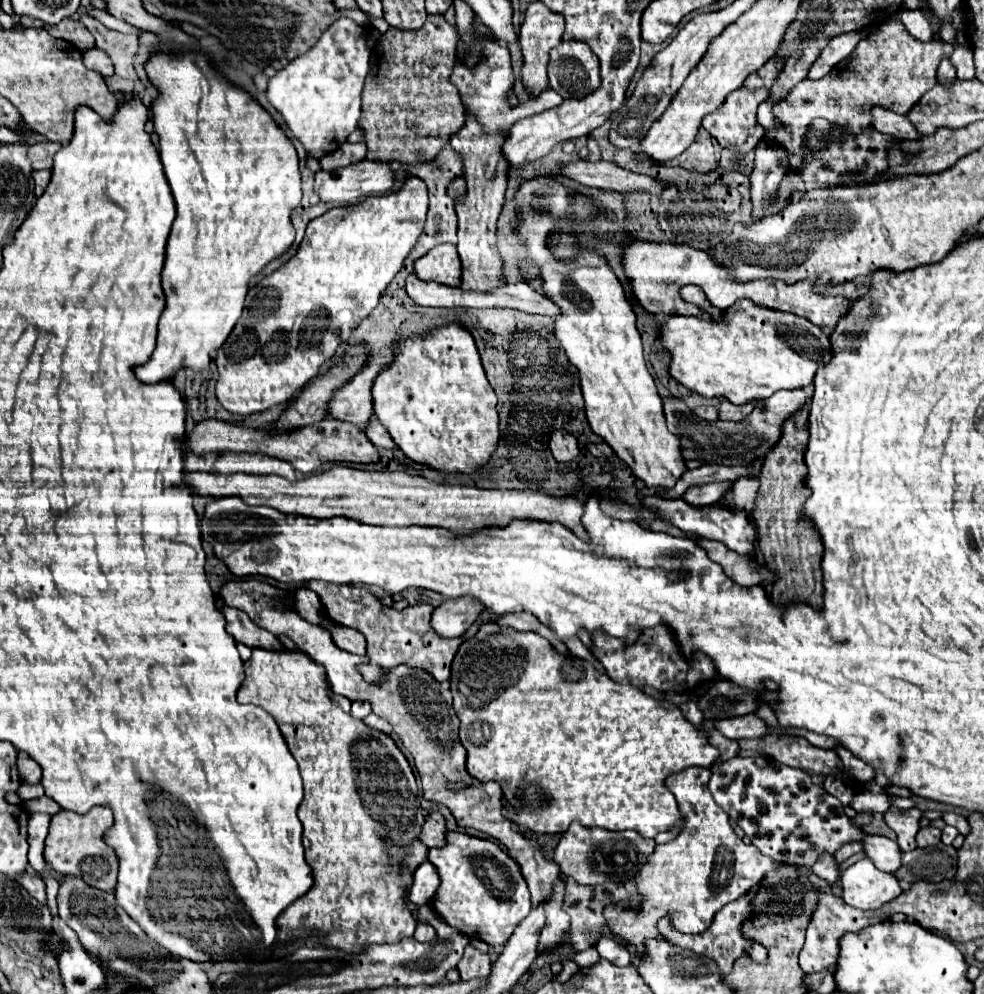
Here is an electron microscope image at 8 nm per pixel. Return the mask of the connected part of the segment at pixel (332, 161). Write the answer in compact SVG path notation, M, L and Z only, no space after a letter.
M358 142L358 144L340 144L338 150L326 154L320 158L320 166L322 170L334 170L338 166L348 166L348 164L354 164L354 162L360 162L366 158L366 144L364 142Z

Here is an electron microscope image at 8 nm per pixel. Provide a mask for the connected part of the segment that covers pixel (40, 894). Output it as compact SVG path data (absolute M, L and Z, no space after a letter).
M22 872L22 876L16 876L16 880L20 882L20 886L24 890L28 890L28 894L32 898L38 898L40 902L46 902L46 892L44 892L44 882L38 874L28 874L28 872Z

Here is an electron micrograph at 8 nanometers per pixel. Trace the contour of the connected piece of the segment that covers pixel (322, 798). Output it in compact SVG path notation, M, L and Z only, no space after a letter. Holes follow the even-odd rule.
M256 648L252 650L252 658L244 662L244 670L246 678L238 688L238 702L256 704L276 720L294 760L298 762L304 782L300 822L304 826L306 862L312 868L314 884L308 894L300 896L278 916L276 942L292 944L294 930L300 928L306 930L306 934L316 934L322 946L344 950L348 954L360 954L370 944L390 944L412 936L416 922L412 912L406 908L408 880L412 880L412 872L424 860L428 860L428 846L418 840L424 814L420 814L420 798L408 760L388 734L372 730L362 720L350 716L350 700L332 692L324 668L312 662L308 656L300 652L266 652ZM366 746L370 746L370 756L364 754L360 758L360 748ZM380 792L402 796L402 814L372 814L368 804L376 804L376 796L380 796Z

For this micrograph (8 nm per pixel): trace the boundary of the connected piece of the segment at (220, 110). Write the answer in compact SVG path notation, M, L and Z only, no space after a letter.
M156 52L144 64L144 70L146 70L146 76L148 76L150 84L158 90L158 96L150 104L150 108L152 108L150 110L150 120L152 120L154 132L160 138L158 154L160 154L160 160L162 160L162 166L164 166L164 174L166 174L168 186L170 186L174 202L176 202L176 220L172 224L170 238L168 238L168 244L166 244L166 264L164 264L164 270L162 270L162 286L164 286L164 294L166 294L166 306L164 306L162 318L158 322L156 350L154 350L152 358L146 364L136 368L136 376L142 382L154 384L154 382L160 382L160 380L164 380L168 376L174 376L178 372L178 368L192 368L196 372L208 368L208 364L212 360L210 352L218 350L224 344L224 340L232 332L234 324L242 316L244 298L246 298L246 292L248 292L248 280L252 276L256 276L270 260L274 260L280 254L284 254L290 248L290 244L294 242L294 226L290 222L290 214L300 204L302 186L300 186L300 170L298 170L298 156L296 156L294 144L278 128L274 118L244 88L230 84L214 68L214 64L210 62L210 56L206 56L204 52L182 52L182 54Z

